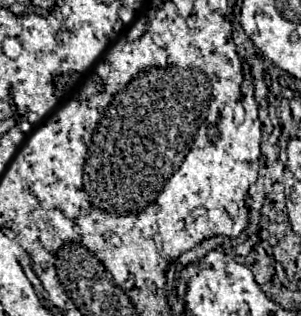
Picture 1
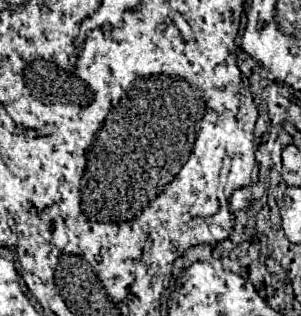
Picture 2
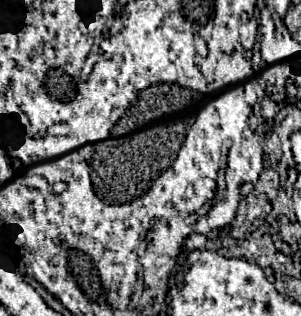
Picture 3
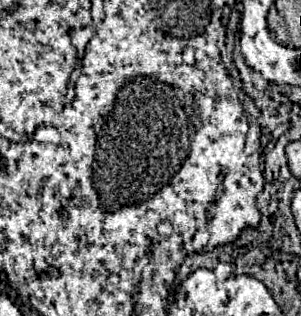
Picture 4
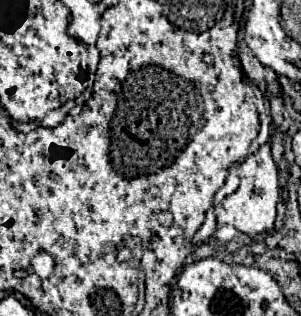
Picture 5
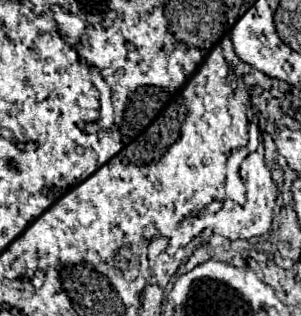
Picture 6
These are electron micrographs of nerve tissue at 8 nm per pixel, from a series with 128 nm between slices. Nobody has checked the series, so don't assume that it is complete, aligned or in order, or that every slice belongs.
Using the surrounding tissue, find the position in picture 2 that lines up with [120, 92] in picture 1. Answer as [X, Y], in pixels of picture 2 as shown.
[122, 105]

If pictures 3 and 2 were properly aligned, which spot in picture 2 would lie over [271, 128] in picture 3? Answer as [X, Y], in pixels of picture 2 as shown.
[264, 140]

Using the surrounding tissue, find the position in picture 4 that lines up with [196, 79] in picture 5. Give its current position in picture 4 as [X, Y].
[186, 89]

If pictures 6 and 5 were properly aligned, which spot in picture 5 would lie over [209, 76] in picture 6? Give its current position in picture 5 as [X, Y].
[221, 75]

